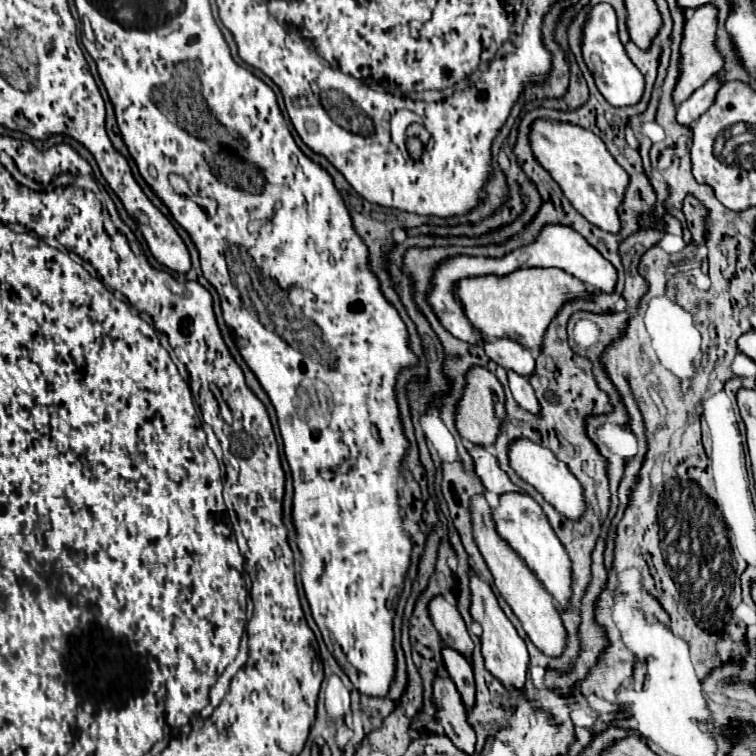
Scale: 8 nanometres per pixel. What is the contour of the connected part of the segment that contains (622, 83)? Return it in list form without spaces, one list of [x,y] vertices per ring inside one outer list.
[[[598,3],[590,19],[584,27],[584,43],[582,43],[582,53],[588,69],[594,75],[594,81],[604,95],[604,99],[614,105],[614,107],[626,107],[626,105],[636,105],[642,99],[644,93],[644,75],[638,71],[638,67],[630,61],[626,55],[626,49],[620,41],[618,35],[618,17],[612,5],[608,3]]]

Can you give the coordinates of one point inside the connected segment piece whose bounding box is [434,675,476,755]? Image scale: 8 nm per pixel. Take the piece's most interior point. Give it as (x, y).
(451, 712)

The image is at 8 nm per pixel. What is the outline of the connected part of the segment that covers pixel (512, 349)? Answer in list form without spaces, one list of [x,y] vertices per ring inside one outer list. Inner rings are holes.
[[[496,339],[496,341],[484,341],[484,351],[486,355],[498,363],[500,367],[518,373],[520,377],[532,377],[534,369],[536,369],[536,361],[534,355],[524,349],[522,345],[518,345],[516,341],[510,339]]]

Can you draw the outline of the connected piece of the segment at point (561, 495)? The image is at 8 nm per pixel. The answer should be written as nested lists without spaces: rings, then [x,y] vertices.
[[[518,439],[510,445],[510,467],[532,487],[538,489],[538,493],[566,519],[580,521],[586,513],[586,501],[584,501],[584,489],[580,481],[572,475],[568,465],[554,457],[554,453],[542,445],[536,445],[528,439]]]

